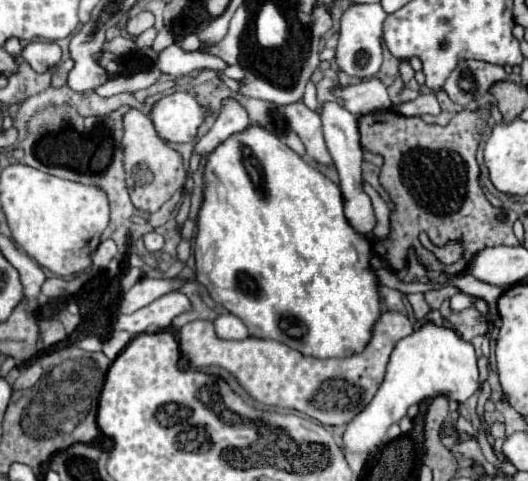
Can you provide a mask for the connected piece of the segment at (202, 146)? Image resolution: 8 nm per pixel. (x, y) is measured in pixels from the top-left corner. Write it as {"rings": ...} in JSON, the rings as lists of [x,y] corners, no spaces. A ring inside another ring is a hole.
{"rings":[[[225,97],[221,101],[221,111],[217,115],[215,125],[211,127],[211,131],[205,137],[201,137],[195,143],[193,151],[199,153],[199,155],[207,155],[221,141],[225,141],[225,137],[229,137],[229,135],[245,129],[245,125],[249,125],[249,117],[247,117],[245,107],[235,97]]]}

